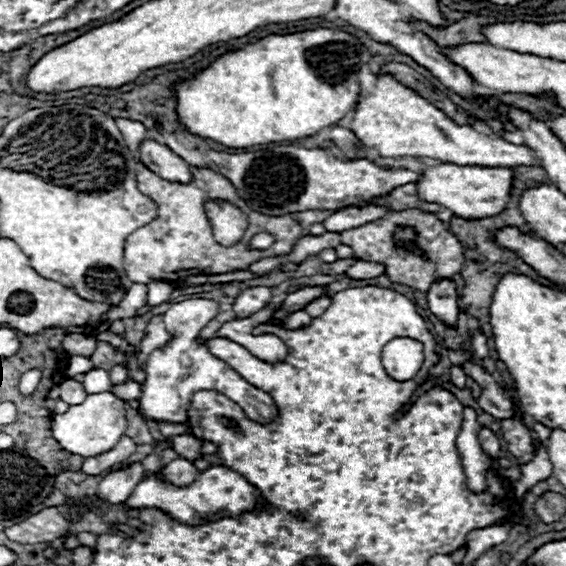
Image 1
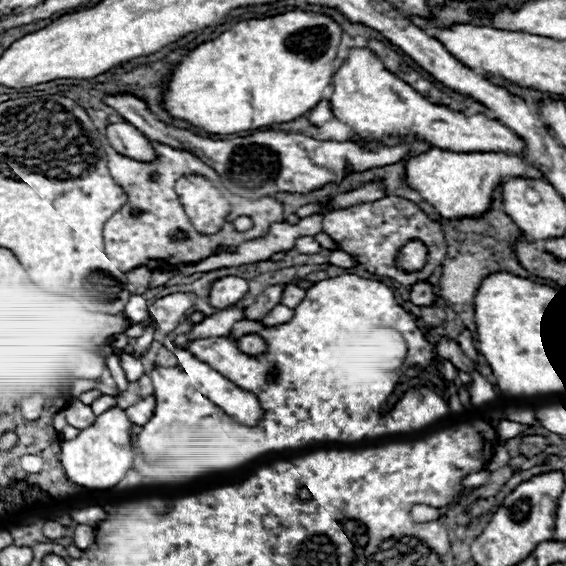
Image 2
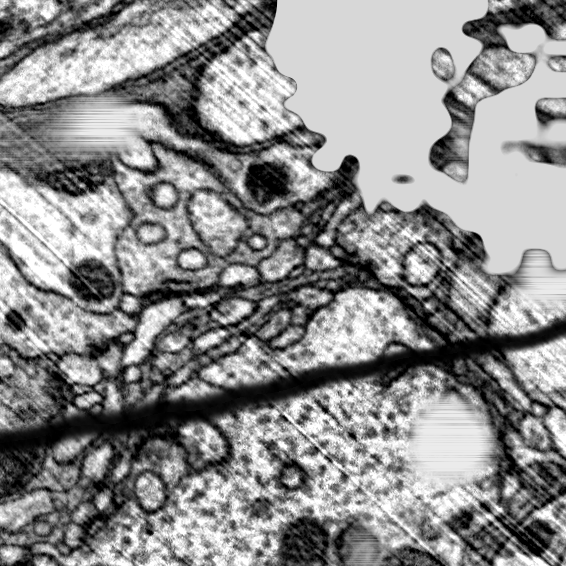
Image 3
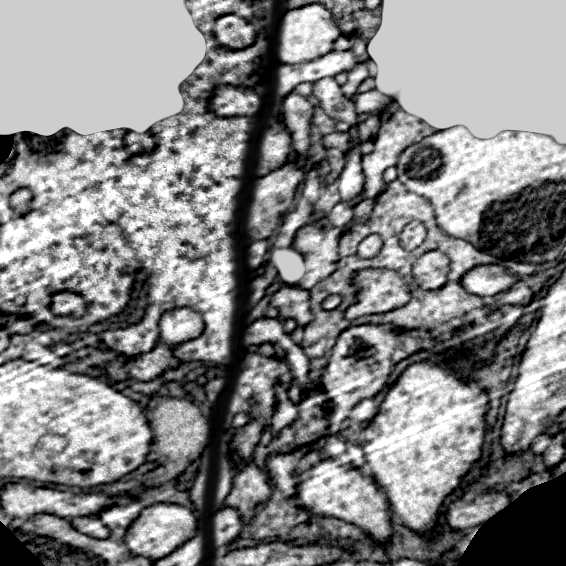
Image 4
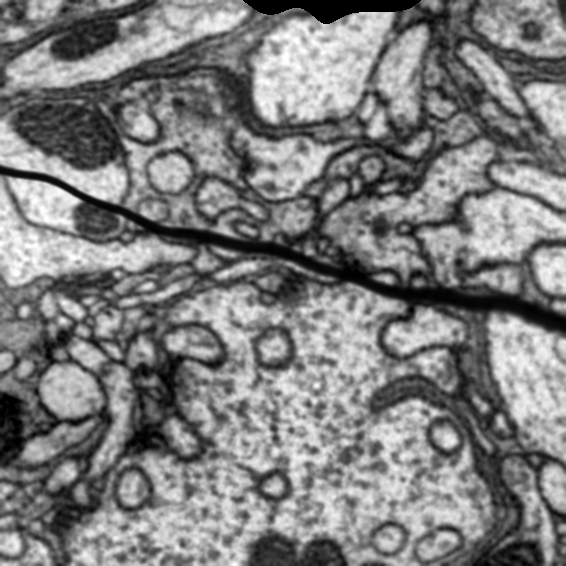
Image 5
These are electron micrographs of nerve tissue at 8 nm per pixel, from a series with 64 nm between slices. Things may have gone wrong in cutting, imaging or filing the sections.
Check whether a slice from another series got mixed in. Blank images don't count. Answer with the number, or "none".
none

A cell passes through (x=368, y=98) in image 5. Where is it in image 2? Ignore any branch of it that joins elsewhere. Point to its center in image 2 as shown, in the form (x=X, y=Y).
(x=321, y=114)

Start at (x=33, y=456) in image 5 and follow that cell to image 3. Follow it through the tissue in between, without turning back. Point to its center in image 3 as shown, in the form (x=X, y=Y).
(x=68, y=447)

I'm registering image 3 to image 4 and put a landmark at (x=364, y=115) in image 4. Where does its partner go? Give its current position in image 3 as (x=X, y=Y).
(x=105, y=365)

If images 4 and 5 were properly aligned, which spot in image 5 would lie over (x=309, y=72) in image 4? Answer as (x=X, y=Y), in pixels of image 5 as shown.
(x=97, y=358)

